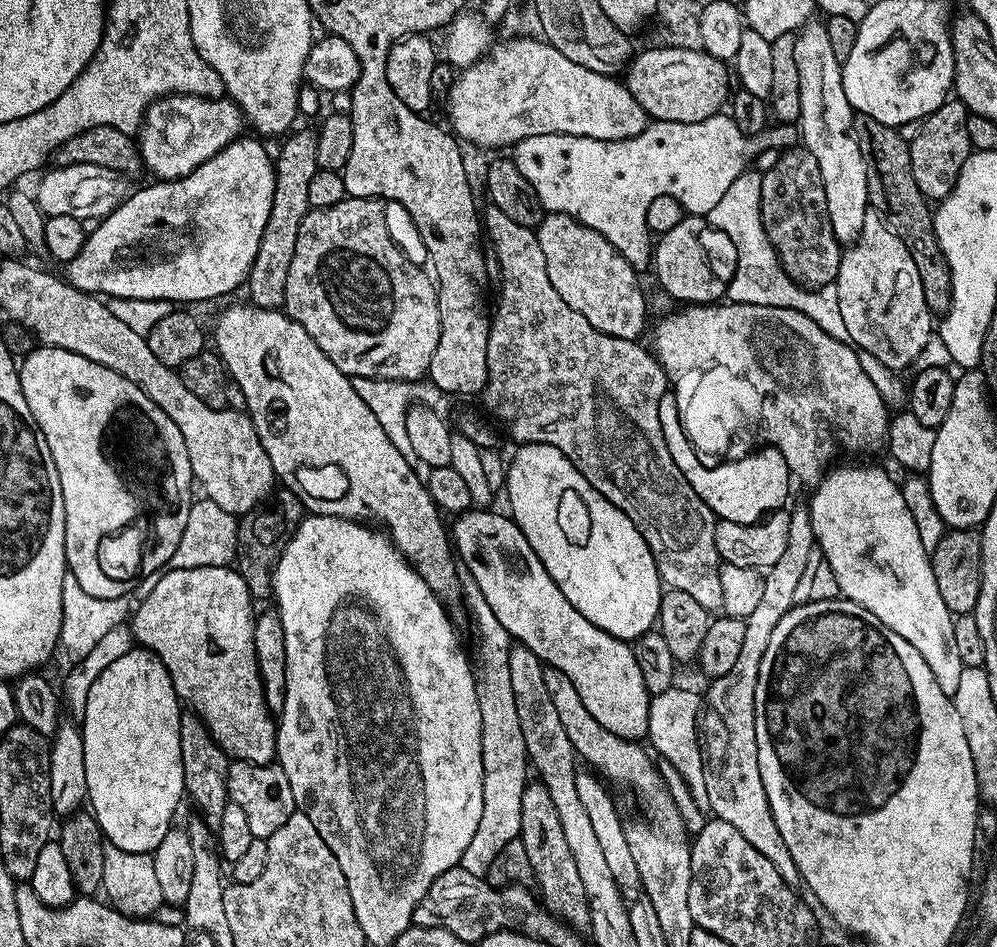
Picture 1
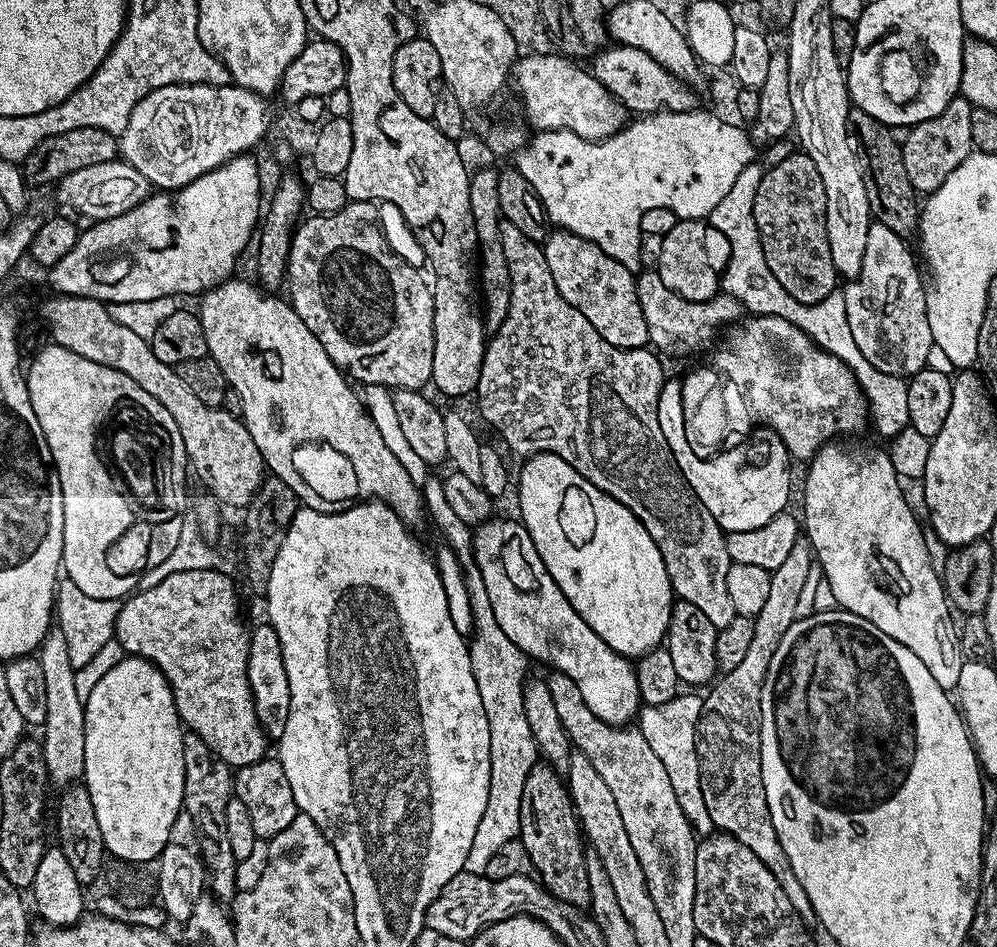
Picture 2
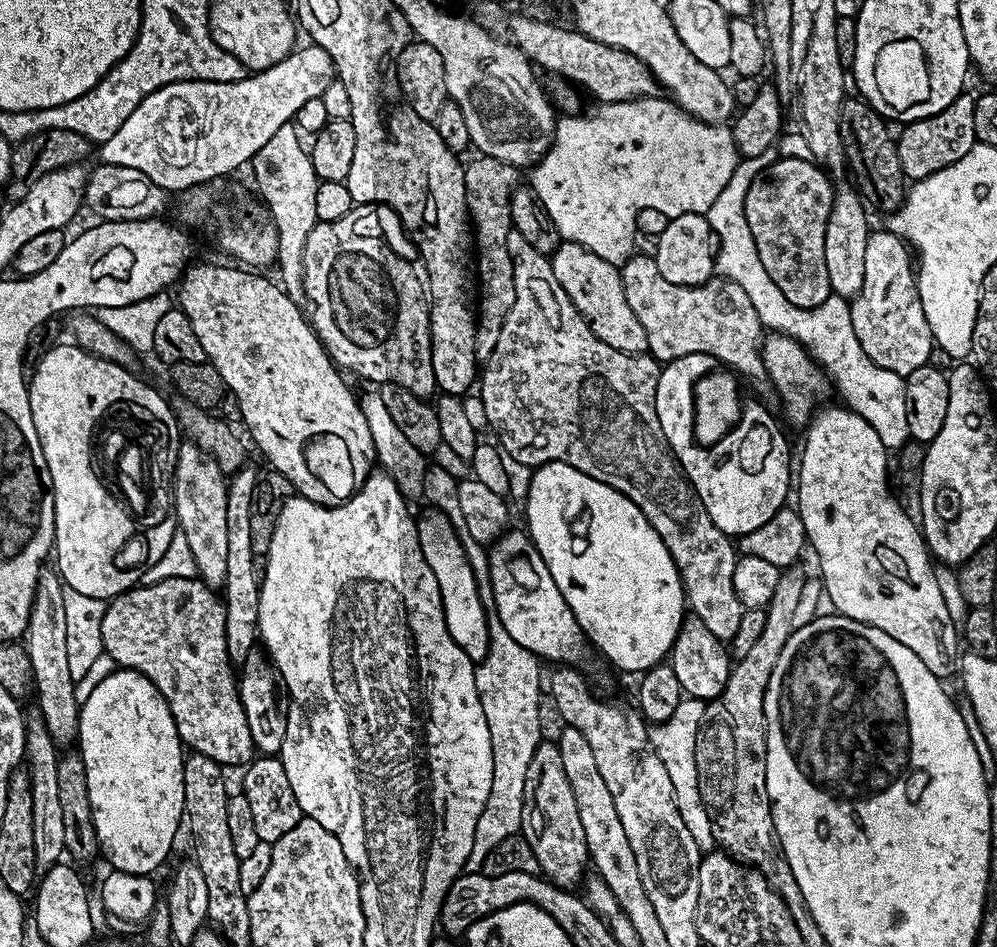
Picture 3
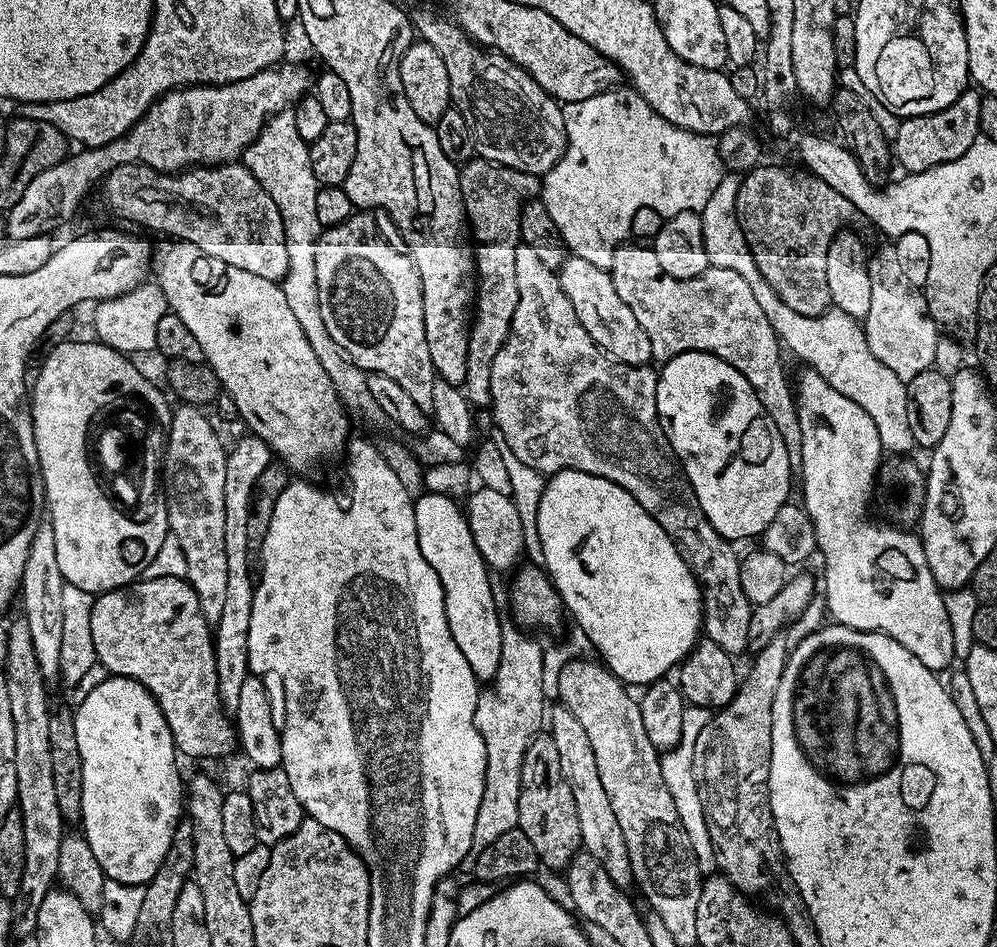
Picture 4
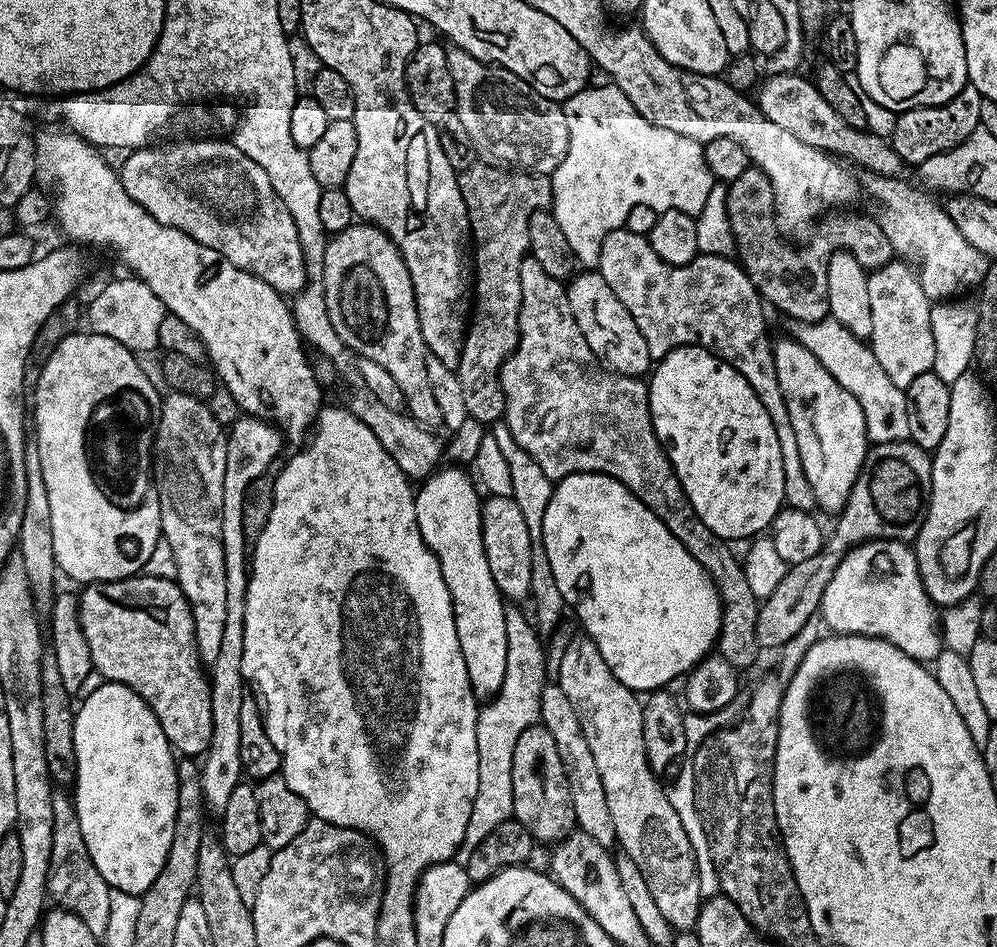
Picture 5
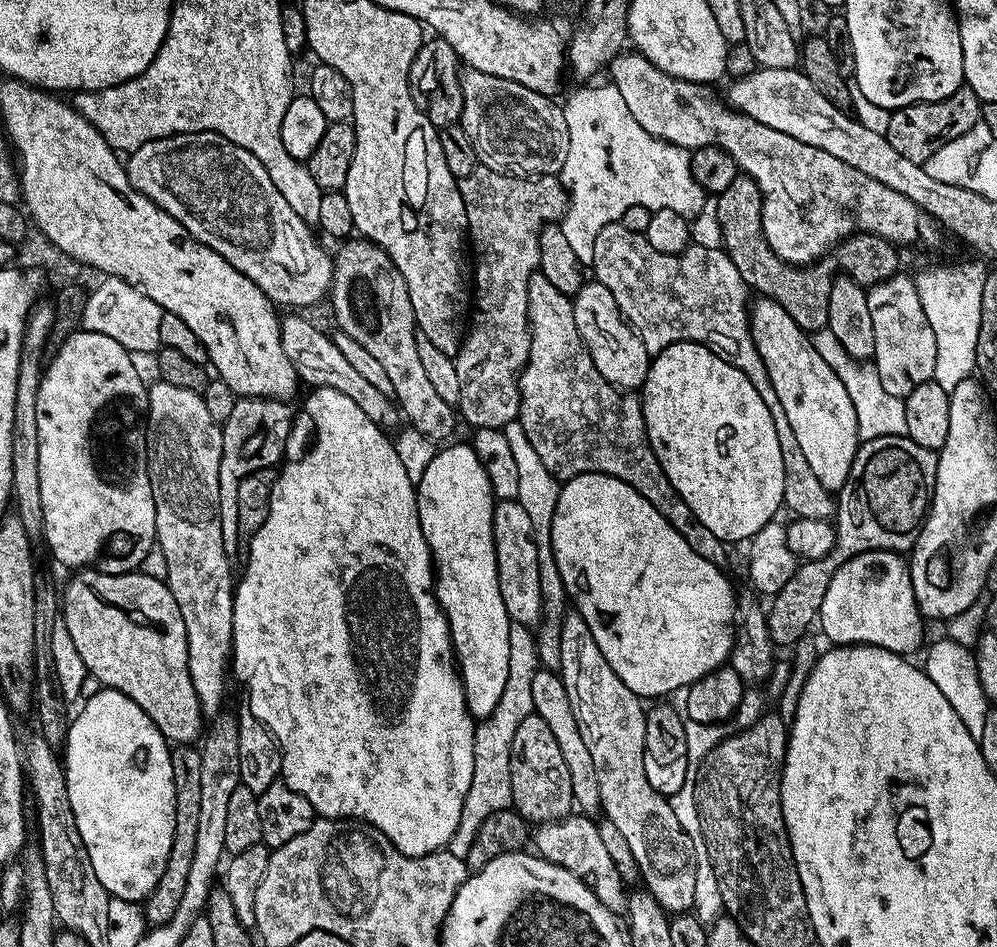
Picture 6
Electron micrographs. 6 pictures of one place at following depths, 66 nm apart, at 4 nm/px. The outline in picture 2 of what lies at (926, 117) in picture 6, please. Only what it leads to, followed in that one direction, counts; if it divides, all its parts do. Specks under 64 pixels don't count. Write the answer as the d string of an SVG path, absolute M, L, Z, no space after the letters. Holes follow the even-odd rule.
M957 98L934 118L915 125L908 137L903 137L902 147L908 181L917 193L931 194L940 183L960 165L967 156L972 155L972 131L970 122L974 109L969 100Z

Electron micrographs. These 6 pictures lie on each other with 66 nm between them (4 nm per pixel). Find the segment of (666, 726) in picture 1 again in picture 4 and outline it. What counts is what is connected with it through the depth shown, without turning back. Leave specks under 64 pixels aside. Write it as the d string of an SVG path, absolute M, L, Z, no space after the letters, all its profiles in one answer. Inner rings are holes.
M687 705L683 712L681 740L673 749L665 751L660 758L663 781L666 782L670 796L674 798L675 810L678 812L683 829L690 837L695 857L698 858L700 871L704 874L711 873L715 869L715 856L713 854L713 843L710 842L709 828L706 826L705 814L702 810L701 799L698 798L697 784L693 778L693 758L698 734L706 726L706 723L712 717L712 713L713 711L706 707Z

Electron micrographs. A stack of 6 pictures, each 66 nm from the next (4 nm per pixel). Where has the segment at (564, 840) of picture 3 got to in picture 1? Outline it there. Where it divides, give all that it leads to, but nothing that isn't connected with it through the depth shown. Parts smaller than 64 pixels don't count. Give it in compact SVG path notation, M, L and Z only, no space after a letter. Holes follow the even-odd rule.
M532 782L525 787L522 794L522 826L518 839L522 846L526 846L526 854L532 867L532 879L544 907L563 920L569 928L587 929L592 919L590 902L586 898L586 886L582 886L574 854L570 854L570 845L566 843L562 821L558 819L558 810L554 810L554 802L550 802L550 794L544 784Z

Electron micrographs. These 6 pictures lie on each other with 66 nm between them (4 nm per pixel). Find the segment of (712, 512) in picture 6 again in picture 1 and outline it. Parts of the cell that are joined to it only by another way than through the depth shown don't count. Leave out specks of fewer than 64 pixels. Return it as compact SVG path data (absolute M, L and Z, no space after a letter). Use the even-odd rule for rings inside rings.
M664 396L658 406L670 458L674 458L678 470L682 470L682 474L690 482L698 498L706 501L710 510L715 512L719 519L739 524L754 524L764 519L767 513L785 507L784 499L788 496L790 473L786 466L786 458L782 458L779 450L771 446L756 450L754 461L740 464L740 468L736 468L736 476L716 476L716 472L708 472L704 468L697 467L695 456L688 451L688 446L684 444L683 436L680 434L679 424L676 424L676 409L671 408L673 405L673 401ZM748 472L752 472L752 480L748 480Z

